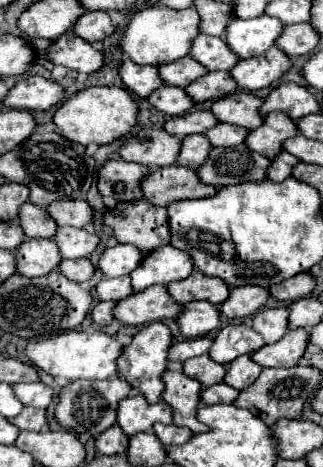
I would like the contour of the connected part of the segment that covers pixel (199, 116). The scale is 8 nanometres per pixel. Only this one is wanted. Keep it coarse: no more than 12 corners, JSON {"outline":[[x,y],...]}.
{"outline":[[189,111],[165,123],[175,137],[205,133],[219,121],[211,111]]}

